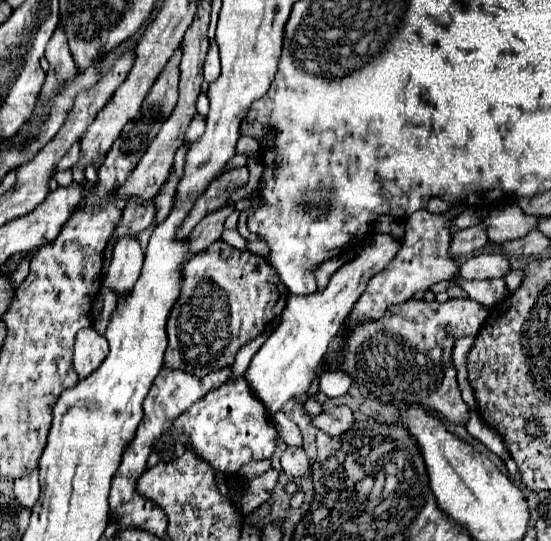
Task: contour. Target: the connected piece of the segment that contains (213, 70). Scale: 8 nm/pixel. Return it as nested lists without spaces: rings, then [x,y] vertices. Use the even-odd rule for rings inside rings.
[[[212,40],[212,44],[210,44],[210,50],[208,50],[208,54],[206,54],[206,64],[204,64],[204,80],[206,82],[214,82],[216,78],[220,76],[220,60],[218,60],[218,46],[214,44],[214,40]]]

